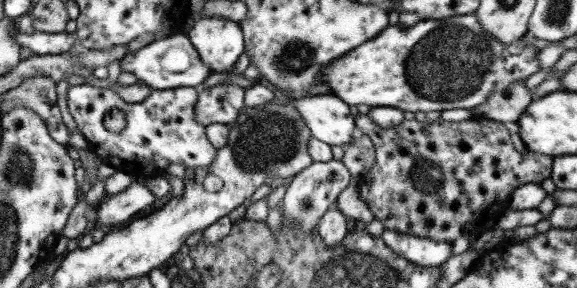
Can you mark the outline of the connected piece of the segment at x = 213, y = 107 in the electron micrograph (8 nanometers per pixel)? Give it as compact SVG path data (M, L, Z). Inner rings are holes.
M218 84L198 92L194 102L194 119L207 126L210 124L232 125L242 109L244 90L236 84Z

